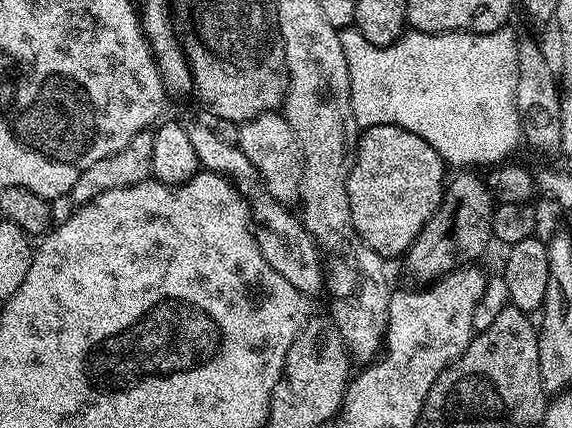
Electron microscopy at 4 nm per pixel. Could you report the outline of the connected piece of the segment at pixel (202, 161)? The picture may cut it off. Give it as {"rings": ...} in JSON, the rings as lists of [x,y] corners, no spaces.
{"rings":[[[203,122],[186,123],[189,132],[189,140],[193,143],[193,152],[197,152],[197,160],[204,171],[212,174],[222,174],[224,178],[234,184],[246,200],[247,206],[251,209],[251,220],[254,223],[255,239],[257,248],[261,248],[261,256],[265,256],[265,262],[273,272],[285,276],[293,288],[297,288],[299,294],[314,296],[323,290],[323,258],[318,244],[313,236],[302,224],[298,213],[290,214],[288,207],[279,202],[265,188],[257,168],[241,152],[238,144],[225,144],[221,136],[210,125]]]}

